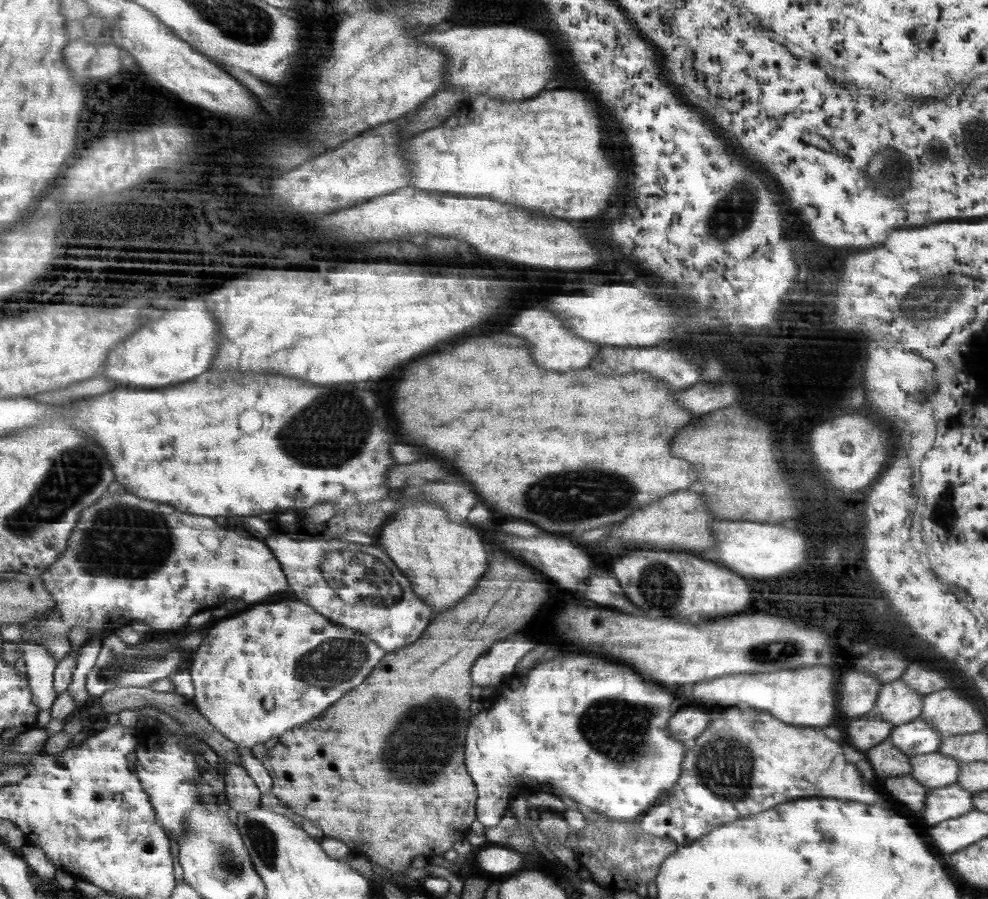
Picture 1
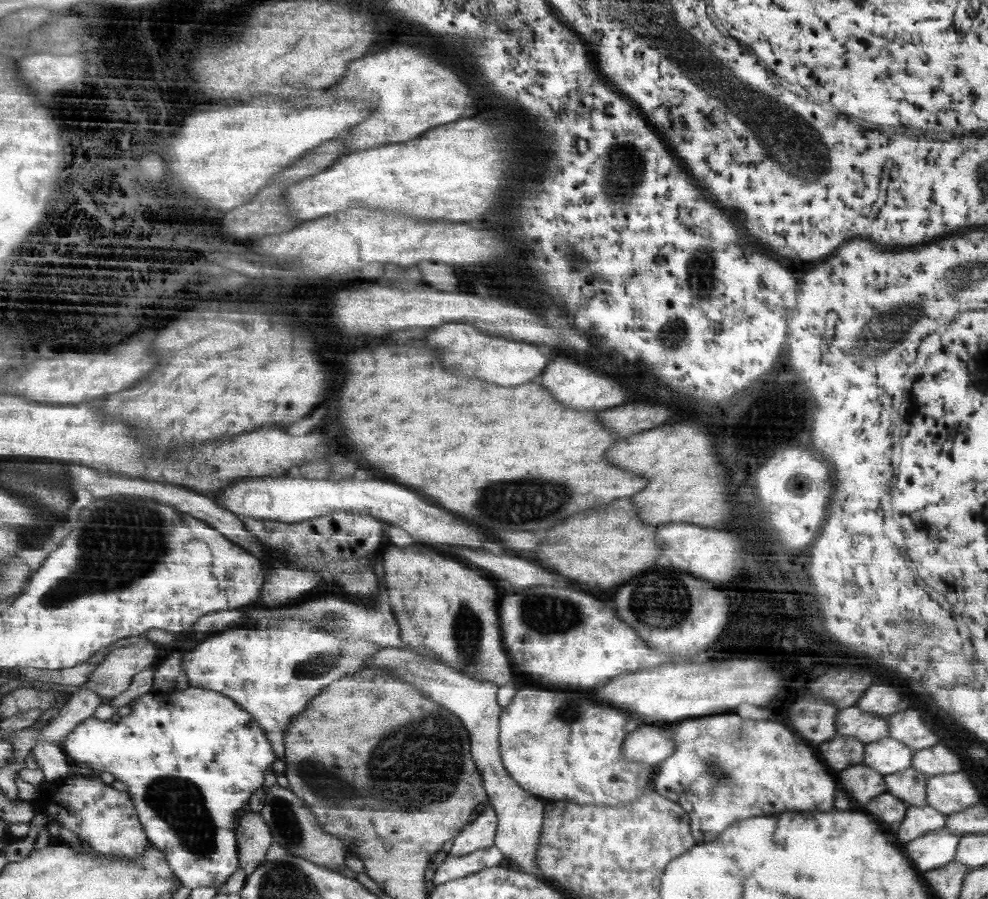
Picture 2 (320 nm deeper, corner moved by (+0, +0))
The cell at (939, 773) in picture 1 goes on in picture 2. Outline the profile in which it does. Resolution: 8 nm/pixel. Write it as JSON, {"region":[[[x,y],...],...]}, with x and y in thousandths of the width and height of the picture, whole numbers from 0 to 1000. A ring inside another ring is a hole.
{"region":[[[920,854],[894,865],[896,882],[902,882],[914,895],[924,898],[937,897],[937,864],[925,854]]]}

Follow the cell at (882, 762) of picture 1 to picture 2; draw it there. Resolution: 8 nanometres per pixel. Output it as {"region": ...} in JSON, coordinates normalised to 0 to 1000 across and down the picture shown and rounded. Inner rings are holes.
{"region":[[[873,850],[860,851],[844,864],[848,865],[850,879],[864,893],[863,899],[872,899],[886,885],[896,882],[894,863]]]}

